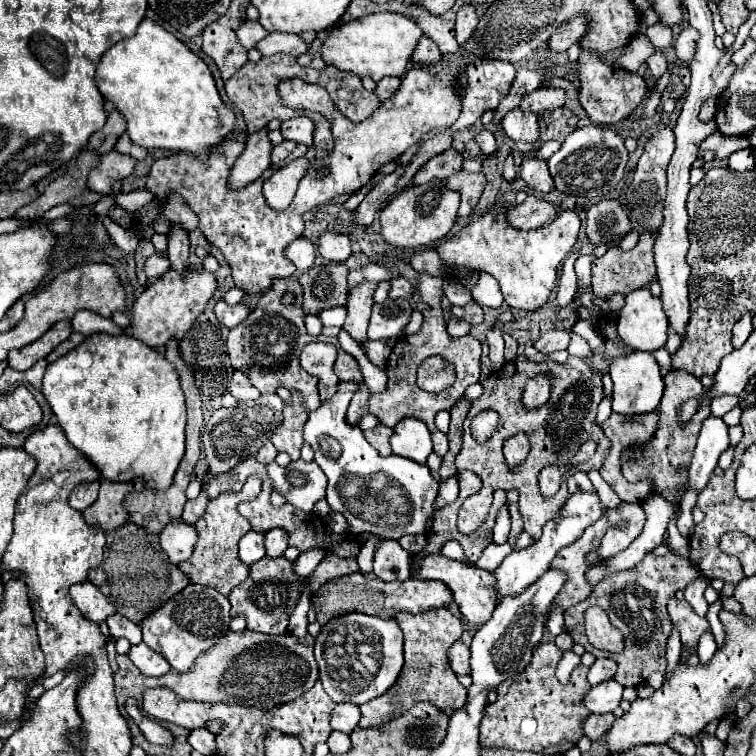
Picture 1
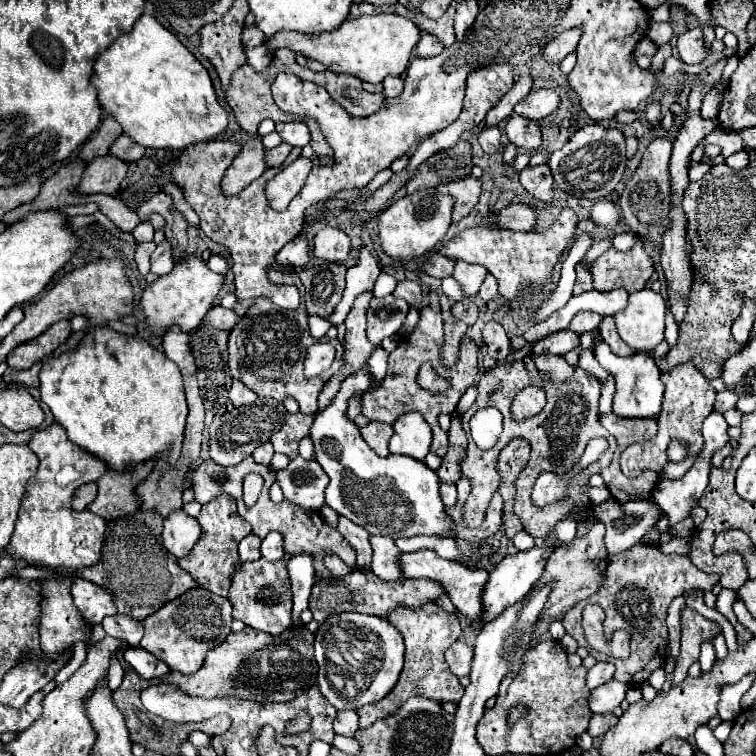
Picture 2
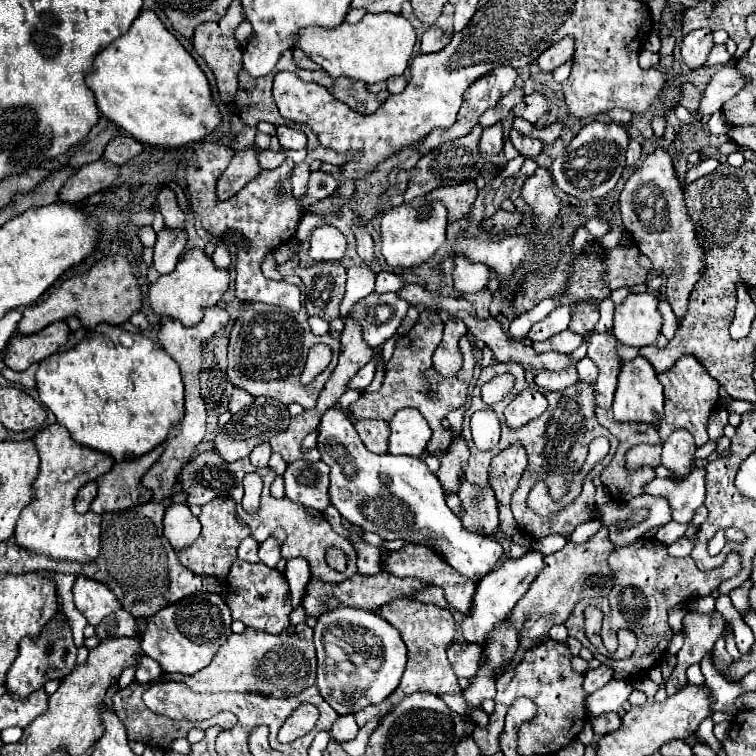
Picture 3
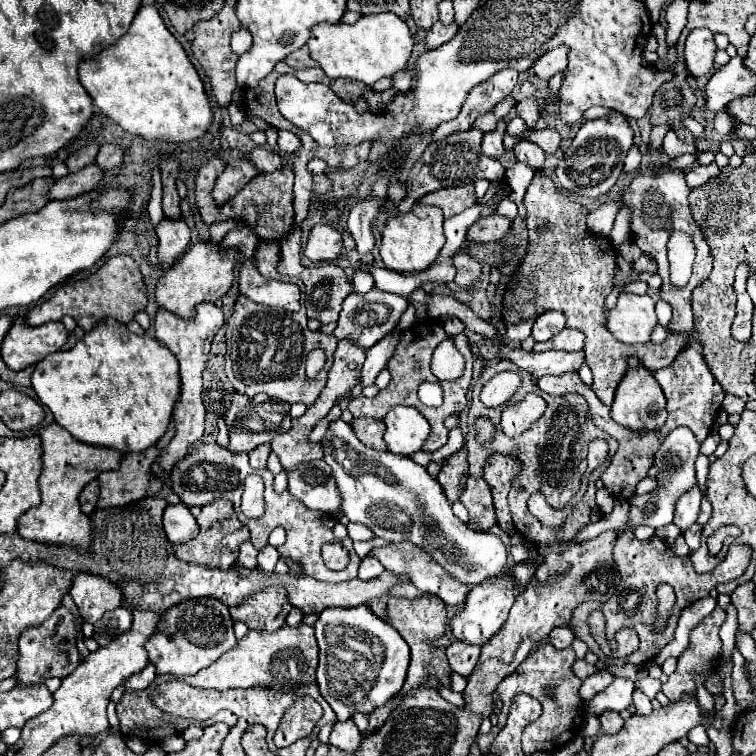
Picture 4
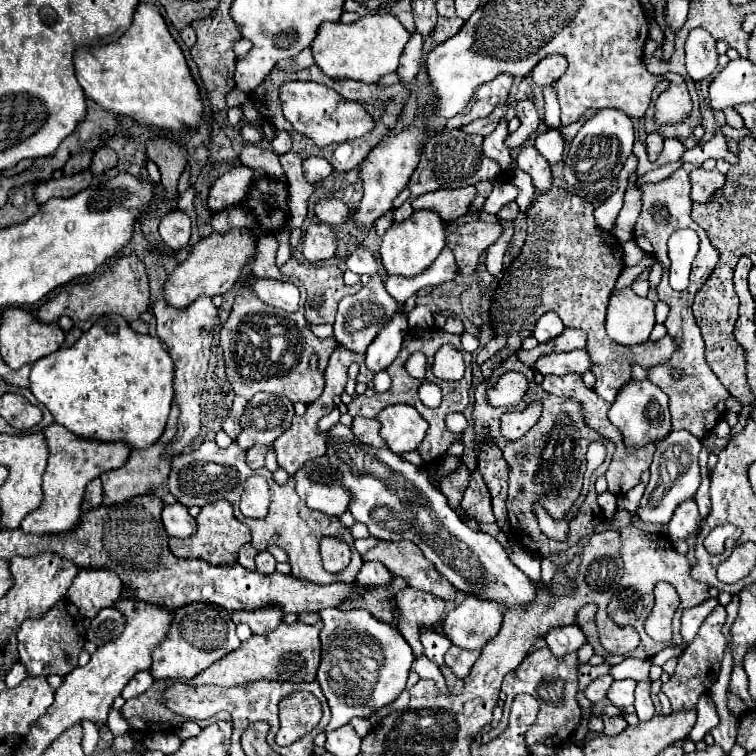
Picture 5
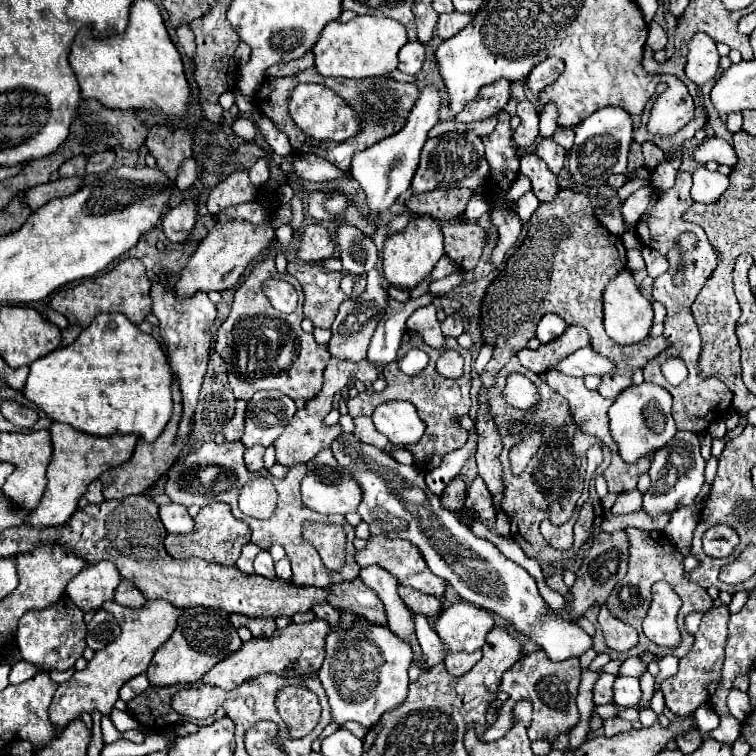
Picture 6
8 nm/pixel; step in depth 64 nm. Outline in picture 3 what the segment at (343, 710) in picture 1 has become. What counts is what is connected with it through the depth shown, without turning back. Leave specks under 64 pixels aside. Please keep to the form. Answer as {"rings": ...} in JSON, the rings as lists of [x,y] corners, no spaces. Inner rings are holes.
{"rings":[[[354,714],[348,716],[340,716],[336,720],[336,724],[332,726],[332,740],[336,742],[346,742],[346,740],[354,740],[358,734],[358,724],[354,720]]]}

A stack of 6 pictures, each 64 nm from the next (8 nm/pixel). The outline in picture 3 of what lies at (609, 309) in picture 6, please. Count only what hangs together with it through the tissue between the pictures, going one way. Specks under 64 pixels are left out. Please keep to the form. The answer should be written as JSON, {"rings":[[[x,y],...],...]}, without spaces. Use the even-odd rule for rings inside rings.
{"rings":[[[648,292],[630,294],[614,310],[614,336],[626,346],[656,346],[662,330],[658,296]]]}

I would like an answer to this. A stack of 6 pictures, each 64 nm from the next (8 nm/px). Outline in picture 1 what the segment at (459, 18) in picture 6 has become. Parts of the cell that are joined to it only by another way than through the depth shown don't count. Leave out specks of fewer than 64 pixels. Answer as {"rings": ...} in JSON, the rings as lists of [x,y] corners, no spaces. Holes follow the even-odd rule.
{"rings":[[[422,36],[416,50],[414,50],[414,54],[412,54],[412,64],[420,66],[420,68],[426,68],[426,66],[432,66],[440,60],[442,60],[442,54],[440,54],[438,46],[430,38]]]}

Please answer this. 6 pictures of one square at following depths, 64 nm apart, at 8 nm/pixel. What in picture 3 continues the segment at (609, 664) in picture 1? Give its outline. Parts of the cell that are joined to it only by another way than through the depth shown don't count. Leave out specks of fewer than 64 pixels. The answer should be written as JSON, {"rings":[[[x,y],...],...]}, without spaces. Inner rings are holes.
{"rings":[[[598,666],[594,670],[588,670],[586,676],[584,676],[584,690],[588,694],[592,694],[594,690],[602,688],[604,684],[608,684],[612,680],[612,676],[614,676],[614,670],[608,668],[608,666]]]}

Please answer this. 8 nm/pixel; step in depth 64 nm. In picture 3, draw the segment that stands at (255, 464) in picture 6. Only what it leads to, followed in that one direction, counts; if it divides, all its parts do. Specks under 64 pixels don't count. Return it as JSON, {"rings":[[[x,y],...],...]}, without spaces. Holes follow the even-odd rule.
{"rings":[[[260,444],[254,452],[250,452],[250,462],[256,464],[256,466],[268,466],[268,460],[272,456],[272,448],[270,444]]]}

